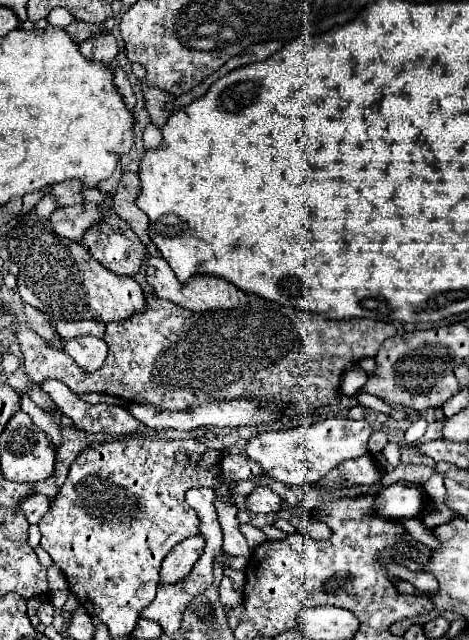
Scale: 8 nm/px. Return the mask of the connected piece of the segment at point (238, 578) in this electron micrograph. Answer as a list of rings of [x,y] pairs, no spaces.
[[[223,567],[223,573],[225,575],[229,575],[231,579],[233,579],[233,589],[239,593],[239,597],[243,599],[243,585],[245,585],[245,573],[243,571],[233,571],[233,569],[229,569],[229,567]]]

